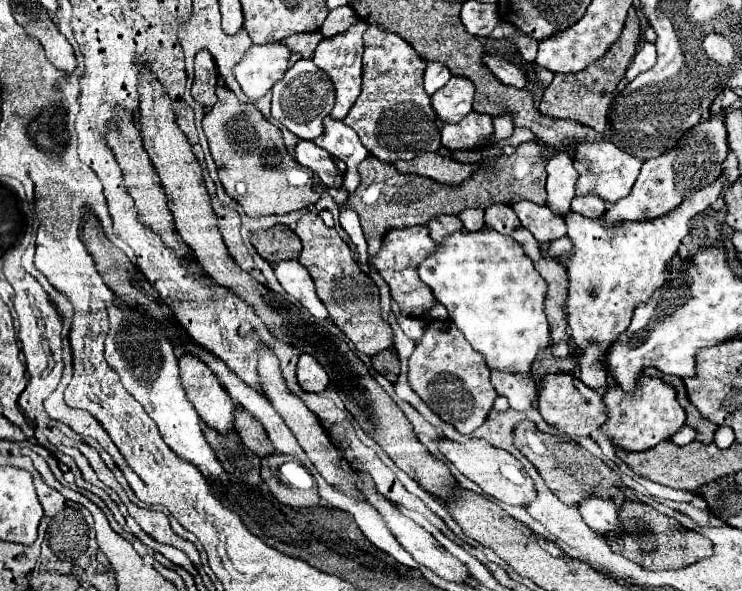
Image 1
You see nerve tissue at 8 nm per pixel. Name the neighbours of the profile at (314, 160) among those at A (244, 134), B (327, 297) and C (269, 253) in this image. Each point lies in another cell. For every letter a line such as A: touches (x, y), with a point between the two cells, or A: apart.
A: touches (302, 165)
B: apart
C: apart

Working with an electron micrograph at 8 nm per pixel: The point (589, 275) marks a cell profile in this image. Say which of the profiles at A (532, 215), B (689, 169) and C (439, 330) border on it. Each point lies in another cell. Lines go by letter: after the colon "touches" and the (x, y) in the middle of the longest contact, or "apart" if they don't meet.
A: touches (565, 225)
B: touches (661, 216)
C: apart

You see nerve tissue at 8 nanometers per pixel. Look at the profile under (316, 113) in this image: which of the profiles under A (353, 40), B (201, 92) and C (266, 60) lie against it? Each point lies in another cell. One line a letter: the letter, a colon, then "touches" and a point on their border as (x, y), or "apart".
A: touches (331, 81)
B: apart
C: touches (279, 80)

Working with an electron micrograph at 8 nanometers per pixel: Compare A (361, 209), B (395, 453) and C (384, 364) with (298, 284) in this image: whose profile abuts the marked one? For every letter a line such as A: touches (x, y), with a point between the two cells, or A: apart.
A: apart
B: touches (313, 318)
C: apart

